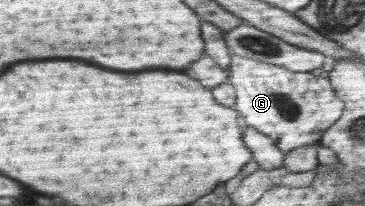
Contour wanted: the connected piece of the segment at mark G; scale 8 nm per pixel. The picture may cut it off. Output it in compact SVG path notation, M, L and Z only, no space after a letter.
M231 55L227 81L236 91L234 108L240 115L240 123L268 135L284 153L304 145L318 144L325 130L329 129L345 111L344 101L337 97L327 74L313 75L312 72L294 72L285 67L250 60L245 56Z

